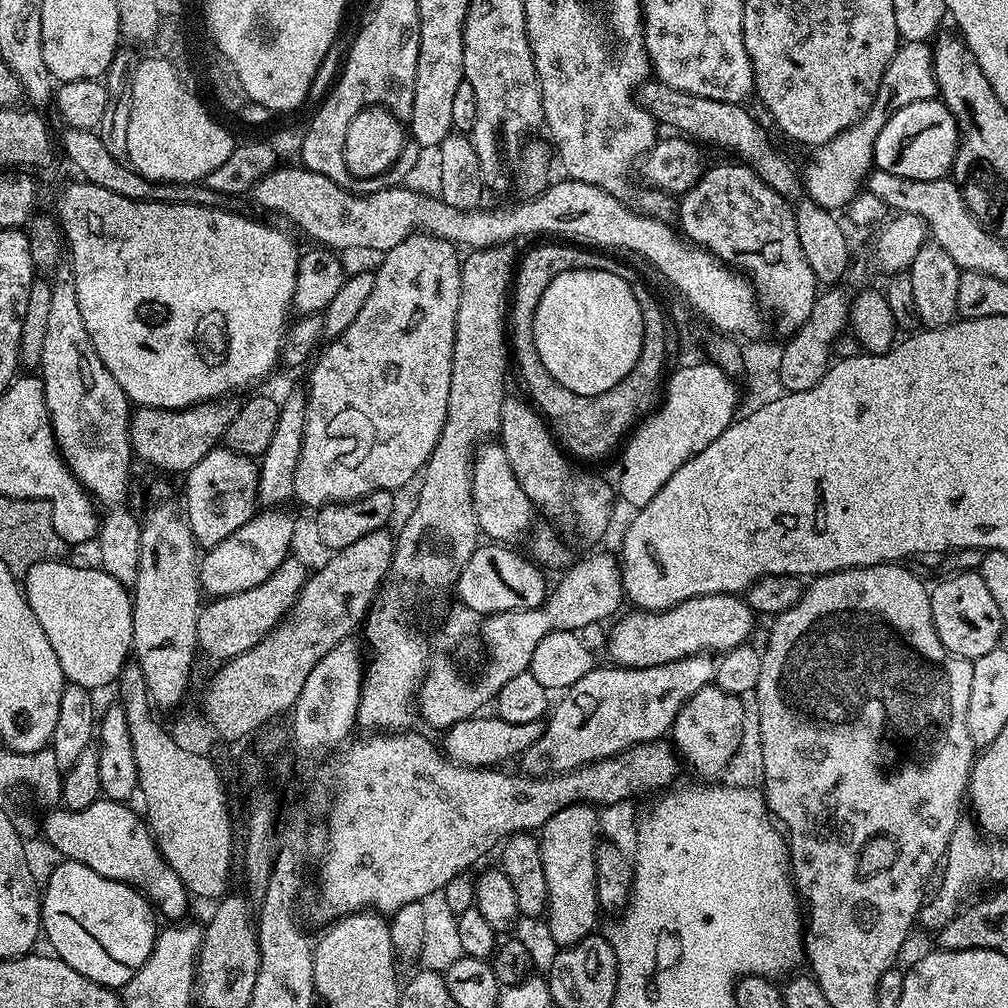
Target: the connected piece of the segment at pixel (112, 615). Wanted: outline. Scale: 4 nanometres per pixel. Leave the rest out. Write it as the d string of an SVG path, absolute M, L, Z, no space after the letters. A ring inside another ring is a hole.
M60 558L43 560L23 573L24 596L30 602L30 610L34 610L34 618L38 618L46 638L50 638L50 646L54 646L54 654L58 654L58 666L62 666L62 674L69 685L89 690L115 685L124 665L129 663L132 650L132 598L129 589L99 566L79 568L76 564L64 562Z

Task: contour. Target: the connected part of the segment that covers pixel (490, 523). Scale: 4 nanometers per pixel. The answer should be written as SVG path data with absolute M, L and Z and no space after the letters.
M484 442L477 447L472 461L472 505L476 515L476 527L489 541L505 546L519 545L519 540L529 535L533 527L534 509L530 498L518 486L514 470L506 458L506 450L499 442Z

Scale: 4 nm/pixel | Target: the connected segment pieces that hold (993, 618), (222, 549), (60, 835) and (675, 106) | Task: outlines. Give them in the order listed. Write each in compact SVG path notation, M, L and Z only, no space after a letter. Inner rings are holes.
M979 571L960 572L949 580L941 582L937 588L930 592L932 598L932 617L934 626L938 630L938 638L946 650L956 656L976 661L979 656L993 651L1000 643L1000 615L998 602L986 590L986 582L982 582Z
M272 506L257 511L240 529L228 538L207 549L199 561L200 586L209 597L229 596L242 590L250 590L261 582L266 582L282 562L290 556L290 538L293 535L296 516L284 512L283 507Z
M107 798L95 800L90 806L86 806L86 810L71 812L69 808L63 806L53 807L49 811L52 813L44 820L44 836L54 851L61 852L59 854L61 857L74 862L82 862L82 866L90 866L90 870L94 870L94 874L102 874L102 878L121 880L122 883L130 884L133 888L143 892L145 897L154 905L155 911L163 919L164 916L168 919L165 921L183 921L187 917L184 915L188 912L188 900L190 901L188 888L182 882L182 878L178 878L178 874L174 874L171 866L164 861L163 854L157 850L152 829L141 817L140 820L136 817L134 809L128 807L132 806L119 800Z
M660 80L644 81L637 88L636 100L656 119L657 125L664 124L676 134L683 134L703 145L714 144L718 148L725 148L733 152L747 167L751 168L766 186L773 188L778 195L785 198L801 195L802 176L778 149L772 145L768 132L747 112L744 104L718 102L717 99L702 98L700 95L686 94L684 91L674 90Z

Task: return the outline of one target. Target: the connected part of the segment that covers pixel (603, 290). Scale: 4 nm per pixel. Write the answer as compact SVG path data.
M579 268L559 272L534 310L534 346L546 370L566 390L597 396L622 382L642 354L644 323L632 285L606 270Z

